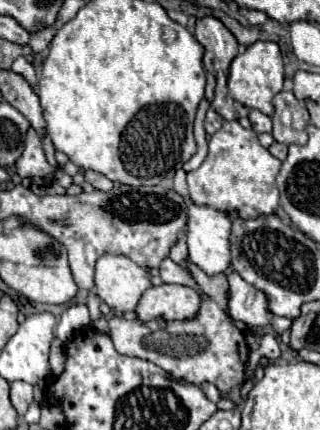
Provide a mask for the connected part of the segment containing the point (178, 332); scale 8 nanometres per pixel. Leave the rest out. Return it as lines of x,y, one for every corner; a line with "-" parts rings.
189,263
189,269
193,273
193,279
197,281
199,289
203,291
199,313
191,319
183,321
163,321
163,319
151,319
147,323
139,319
109,319
109,335
115,343
115,349
121,355
147,359
155,365
159,365
163,371
167,371
175,379
183,379
187,383
199,385
203,381
213,383
219,393
225,397
231,389
243,385
245,381
245,365
249,359
249,345
245,341
245,335
241,329
237,329
227,313
227,277
215,275
209,277
199,267

